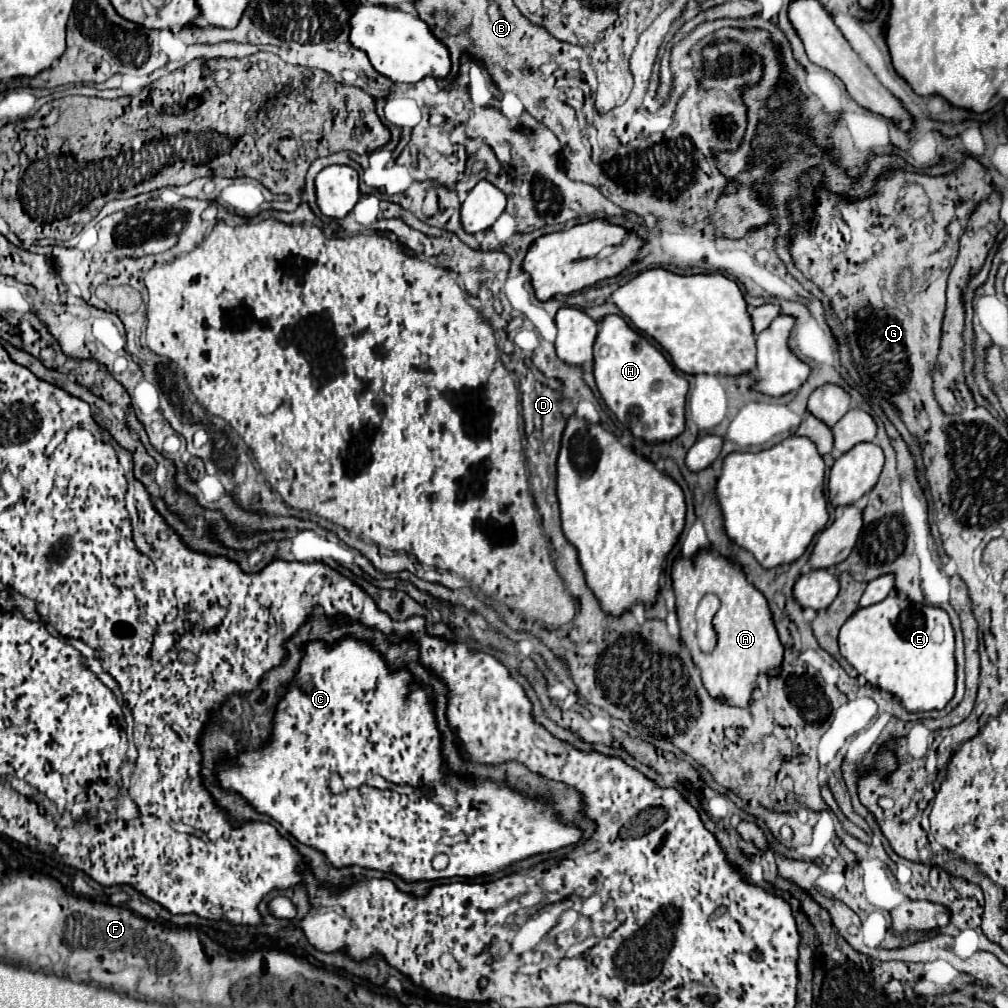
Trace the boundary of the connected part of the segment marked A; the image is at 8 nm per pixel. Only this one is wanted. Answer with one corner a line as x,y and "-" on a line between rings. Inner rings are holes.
711,551
699,553
695,559
677,559
673,563
673,591
675,591
675,599
677,599
677,617
679,617
679,627
681,627
681,641
683,645
689,649
693,663
699,667
701,671
701,679
705,689
709,691
709,695
721,703
733,705
733,707
745,707
749,705
749,701
753,699
753,691
757,689
757,675
763,673
767,677
775,677
781,673
781,665
783,665
783,645
777,637
773,619
771,619
771,611
769,605
765,601
765,597
761,595
761,591
757,591
743,575
743,571
735,569
725,557
715,557
-
715,593
721,599
721,609
715,615
715,623
719,629
719,643
717,649
711,655
703,655
697,649
697,641
695,641
695,609
699,605
699,601
709,595

